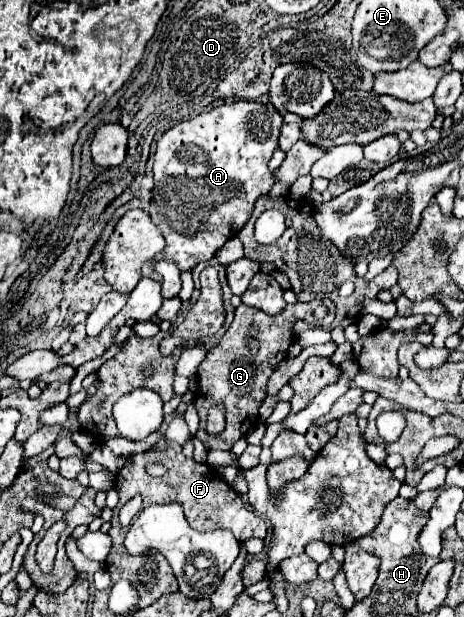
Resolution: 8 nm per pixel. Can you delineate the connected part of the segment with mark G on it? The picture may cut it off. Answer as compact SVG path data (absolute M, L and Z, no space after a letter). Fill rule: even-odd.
M315 299L311 303L295 303L295 305L287 305L287 309L281 315L267 315L261 309L253 309L247 305L239 305L235 309L235 319L231 323L231 327L227 329L227 333L217 341L215 347L209 349L205 361L199 365L197 369L197 395L195 395L195 407L199 413L199 421L203 423L203 427L199 427L199 431L195 433L195 437L207 447L207 449L223 449L223 451L231 451L233 443L239 441L243 435L251 433L257 425L257 413L261 403L267 397L267 381L273 373L273 369L287 357L287 349L293 343L293 325L299 319L318 325L319 320L313 311L315 307L326 305L328 307L328 316L320 321L320 325L328 327L335 319L335 304L331 299ZM255 327L257 329L257 343L259 343L259 351L255 355L249 353L249 349L245 347L245 339L247 339L247 329ZM213 405L225 405L225 419L227 419L227 429L223 431L223 435L219 437L209 437L205 431L205 423L207 423L207 411Z

